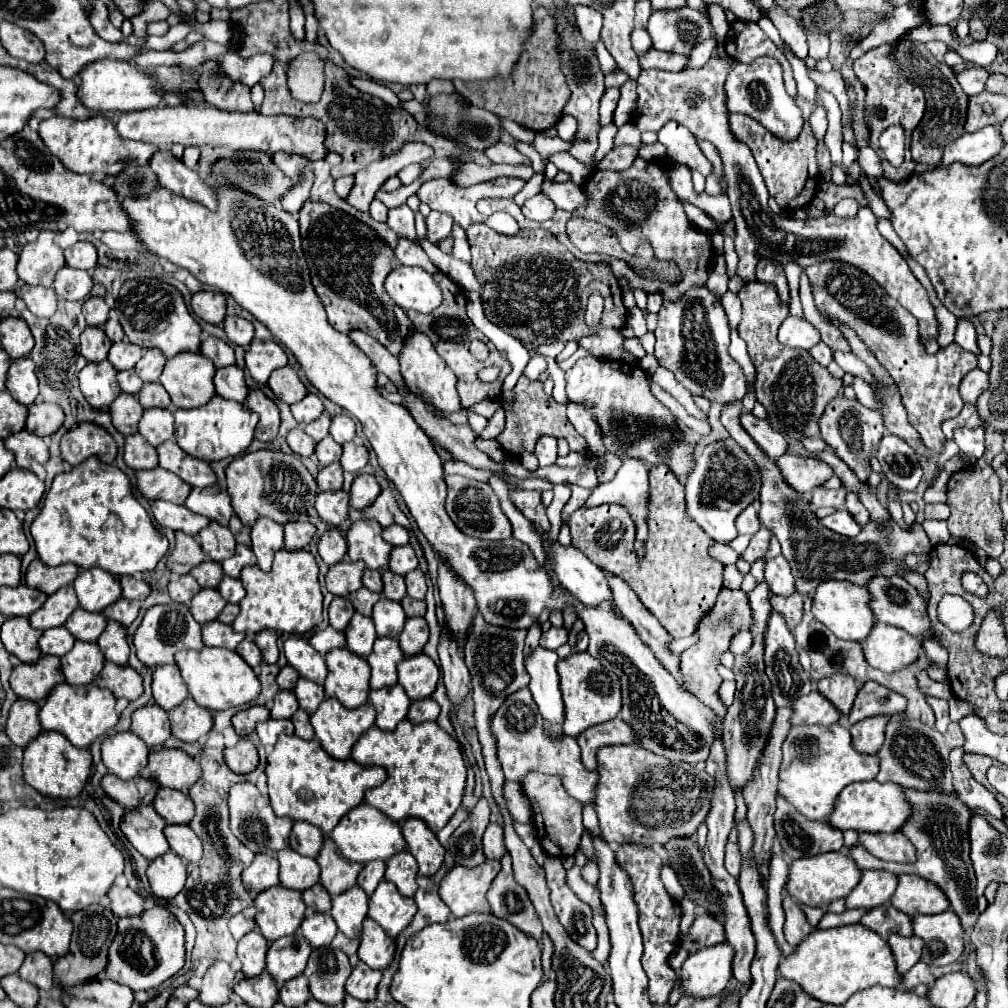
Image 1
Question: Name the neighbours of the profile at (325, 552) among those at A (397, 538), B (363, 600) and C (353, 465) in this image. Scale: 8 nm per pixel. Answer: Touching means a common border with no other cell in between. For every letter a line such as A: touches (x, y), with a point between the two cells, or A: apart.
A: apart
B: apart
C: apart

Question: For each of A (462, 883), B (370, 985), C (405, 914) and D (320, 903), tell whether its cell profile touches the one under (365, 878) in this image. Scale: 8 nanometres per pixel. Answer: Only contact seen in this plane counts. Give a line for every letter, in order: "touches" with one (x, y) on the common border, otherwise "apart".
A: apart
B: apart
C: touches (375, 887)
D: apart

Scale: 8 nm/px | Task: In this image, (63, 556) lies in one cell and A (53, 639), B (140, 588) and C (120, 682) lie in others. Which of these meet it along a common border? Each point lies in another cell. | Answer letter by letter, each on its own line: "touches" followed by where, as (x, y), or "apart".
A: apart
B: touches (130, 575)
C: apart

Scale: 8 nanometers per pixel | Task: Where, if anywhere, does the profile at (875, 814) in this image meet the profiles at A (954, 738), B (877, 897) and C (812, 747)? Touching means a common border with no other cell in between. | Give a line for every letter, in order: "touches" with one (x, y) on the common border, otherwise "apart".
A: touches (888, 782)
B: apart
C: touches (841, 790)

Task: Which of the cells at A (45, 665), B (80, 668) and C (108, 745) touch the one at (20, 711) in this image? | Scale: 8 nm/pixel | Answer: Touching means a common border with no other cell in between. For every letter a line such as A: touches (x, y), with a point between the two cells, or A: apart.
A: touches (29, 700)
B: apart
C: apart

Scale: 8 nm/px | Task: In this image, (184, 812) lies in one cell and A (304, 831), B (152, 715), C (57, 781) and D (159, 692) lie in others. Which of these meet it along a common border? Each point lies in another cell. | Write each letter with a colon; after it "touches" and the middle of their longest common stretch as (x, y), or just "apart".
A: apart
B: apart
C: apart
D: apart

